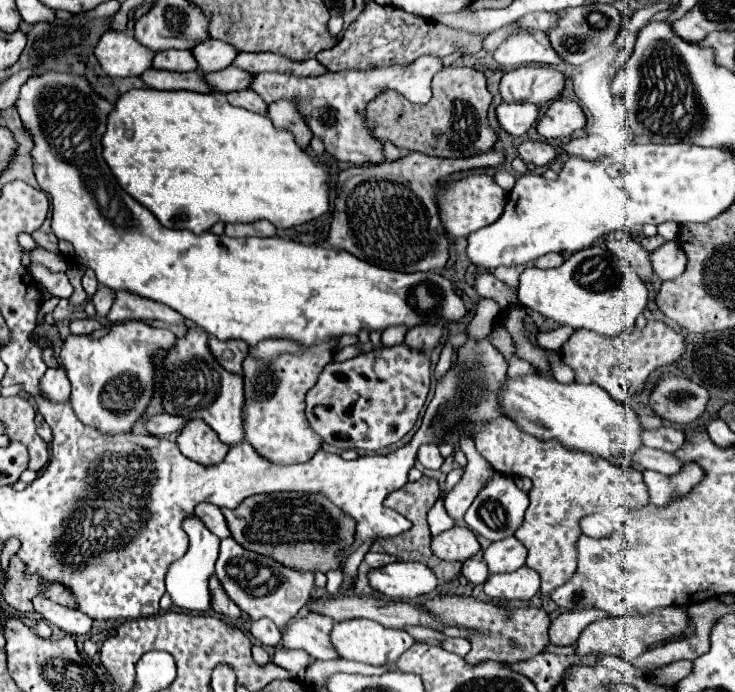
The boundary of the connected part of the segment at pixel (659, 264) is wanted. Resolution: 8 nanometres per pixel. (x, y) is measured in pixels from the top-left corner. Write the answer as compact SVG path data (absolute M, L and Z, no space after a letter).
M666 242L650 254L650 264L652 264L654 274L662 282L666 282L666 280L672 280L684 272L686 254L678 246L678 242Z

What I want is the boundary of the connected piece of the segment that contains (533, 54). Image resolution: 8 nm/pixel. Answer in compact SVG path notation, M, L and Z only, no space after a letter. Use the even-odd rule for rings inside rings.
M514 32L504 44L500 44L500 48L496 48L494 60L504 68L522 64L564 64L564 60L552 50L544 32Z

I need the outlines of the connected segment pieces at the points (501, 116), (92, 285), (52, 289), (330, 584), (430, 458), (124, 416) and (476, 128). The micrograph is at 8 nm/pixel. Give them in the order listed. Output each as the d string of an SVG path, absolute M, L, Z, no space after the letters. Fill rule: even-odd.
M502 102L498 106L498 120L502 128L512 136L526 136L526 132L538 122L538 114L540 114L540 106L528 102L522 104Z
M86 270L84 278L82 278L82 286L84 286L84 292L86 292L90 298L92 298L94 292L98 290L98 280L96 280L96 276L94 276L92 270Z
M30 264L28 272L50 292L54 298L70 298L72 296L72 284L68 282L66 274L52 274L50 270L42 268L42 264Z
M330 570L326 576L328 576L326 592L328 592L328 594L338 594L338 592L342 592L342 584L344 584L342 572L340 572L340 570Z
M422 444L418 448L418 462L426 468L432 468L432 470L440 470L440 466L444 464L444 458L438 450L436 444Z
M124 322L124 324L112 324L108 334L102 338L92 336L76 336L70 334L62 346L60 352L60 364L64 366L70 382L72 382L72 408L76 416L88 426L98 428L100 432L130 432L134 422L144 414L146 404L152 398L152 386L154 386L154 366L150 360L150 352L154 350L168 350L176 344L176 336L170 330L152 328L144 322Z
M444 66L434 76L434 96L426 106L412 104L402 94L386 90L368 104L366 112L374 136L390 140L398 148L438 158L468 158L490 152L498 142L498 136L486 118L490 104L492 94L486 88L486 76L480 70Z

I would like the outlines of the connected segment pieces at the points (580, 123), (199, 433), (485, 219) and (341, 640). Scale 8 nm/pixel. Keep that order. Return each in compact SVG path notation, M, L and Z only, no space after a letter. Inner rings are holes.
M558 98L540 118L536 128L540 136L554 140L554 138L570 138L584 126L586 126L586 114L582 112L582 108L572 100Z
M202 420L188 422L178 434L176 442L186 458L204 466L220 464L230 450L230 446L220 442L216 432L212 432L212 428L208 428L208 424L204 424Z
M472 174L460 182L452 182L446 190L438 190L438 208L442 226L450 238L468 236L492 222L496 222L504 210L508 194L486 174Z
M348 620L348 622L334 624L332 644L344 660L356 660L356 662L380 666L380 664L396 662L414 644L414 638L404 630L384 628L374 620Z

